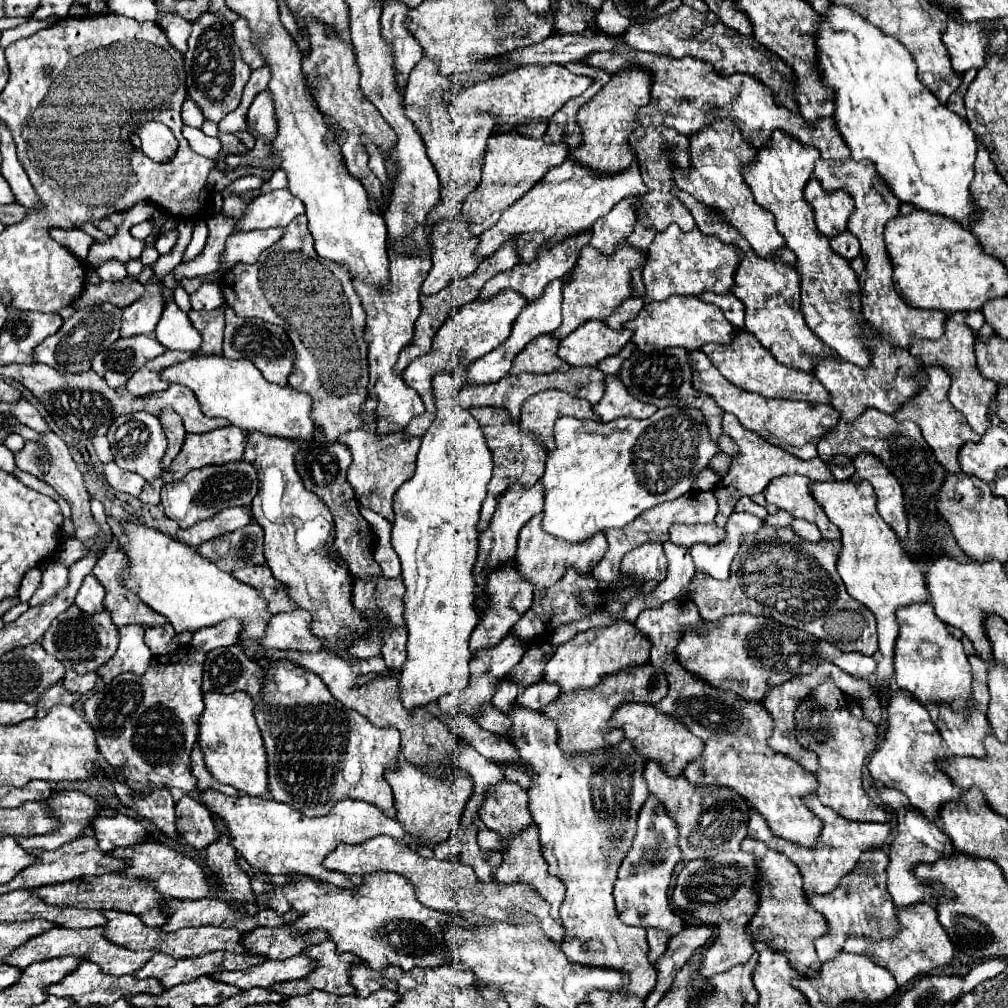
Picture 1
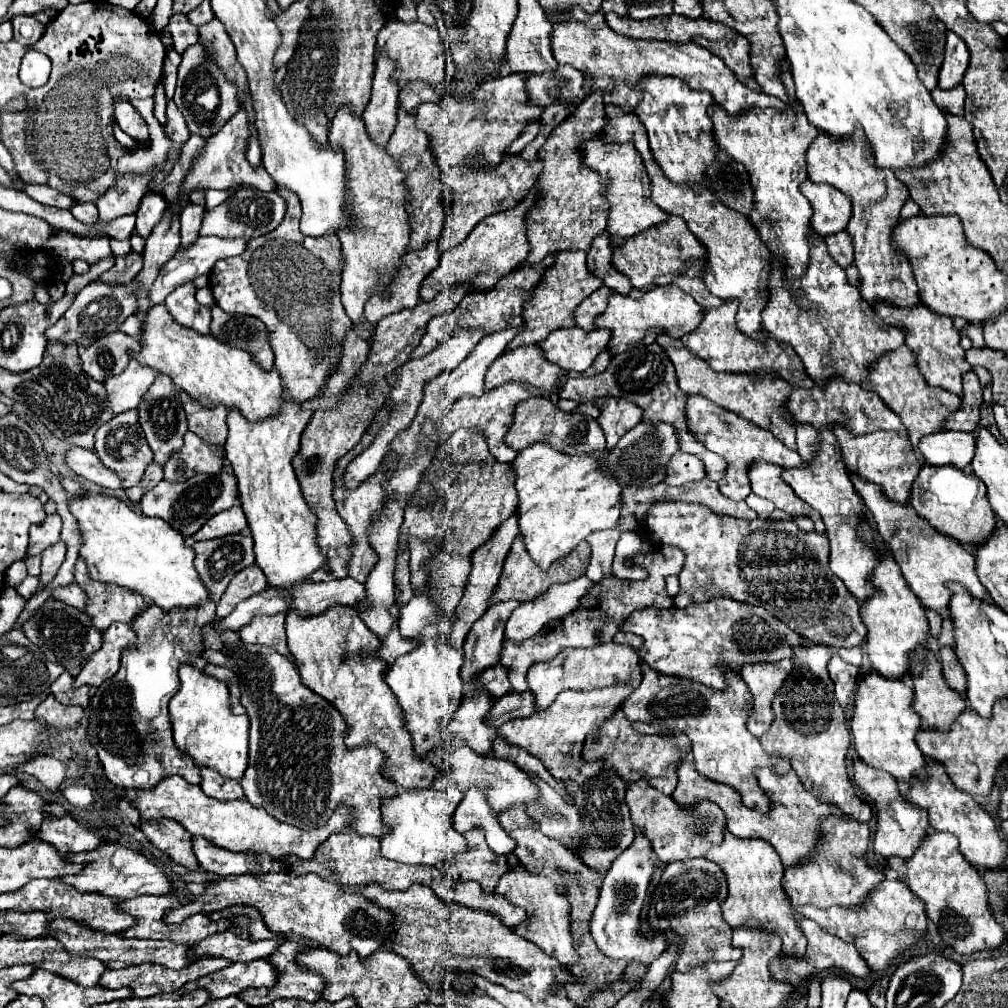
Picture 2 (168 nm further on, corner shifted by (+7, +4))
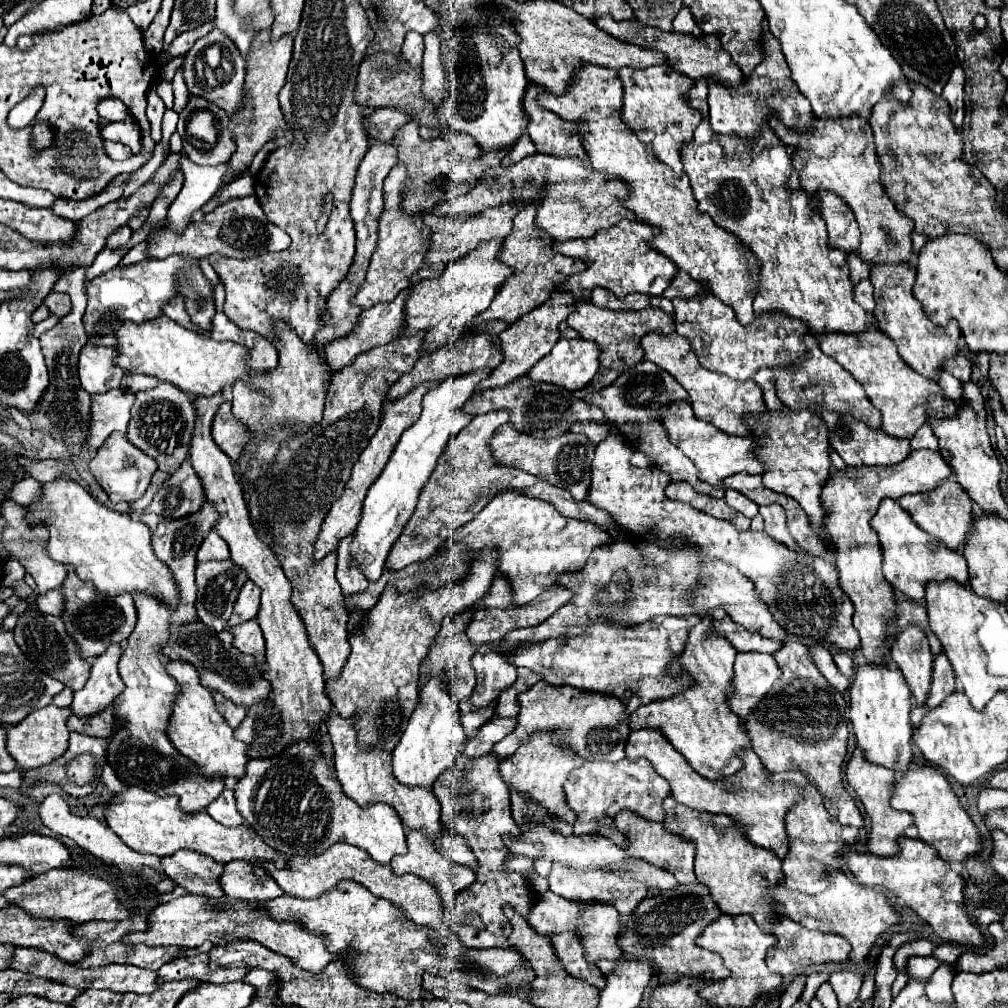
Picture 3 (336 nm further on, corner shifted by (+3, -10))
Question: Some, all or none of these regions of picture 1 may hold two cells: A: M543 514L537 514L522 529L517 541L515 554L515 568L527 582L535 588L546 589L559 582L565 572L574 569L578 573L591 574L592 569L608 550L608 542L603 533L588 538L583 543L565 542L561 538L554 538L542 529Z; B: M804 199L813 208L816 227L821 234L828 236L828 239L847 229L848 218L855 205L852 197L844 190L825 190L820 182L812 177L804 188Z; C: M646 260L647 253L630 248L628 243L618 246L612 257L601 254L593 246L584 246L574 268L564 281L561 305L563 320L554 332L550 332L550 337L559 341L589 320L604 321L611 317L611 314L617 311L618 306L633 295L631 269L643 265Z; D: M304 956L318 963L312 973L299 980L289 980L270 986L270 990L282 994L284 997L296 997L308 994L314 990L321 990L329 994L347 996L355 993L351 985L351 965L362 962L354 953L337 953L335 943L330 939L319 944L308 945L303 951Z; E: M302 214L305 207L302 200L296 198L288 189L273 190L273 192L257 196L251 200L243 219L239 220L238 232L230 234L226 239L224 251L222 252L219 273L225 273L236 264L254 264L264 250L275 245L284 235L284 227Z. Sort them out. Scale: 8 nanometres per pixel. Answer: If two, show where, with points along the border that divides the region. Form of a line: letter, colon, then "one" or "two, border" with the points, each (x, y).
A: one
B: one
C: one
D: one
E: two, border (282, 228), (273, 226), (263, 229), (238, 231)

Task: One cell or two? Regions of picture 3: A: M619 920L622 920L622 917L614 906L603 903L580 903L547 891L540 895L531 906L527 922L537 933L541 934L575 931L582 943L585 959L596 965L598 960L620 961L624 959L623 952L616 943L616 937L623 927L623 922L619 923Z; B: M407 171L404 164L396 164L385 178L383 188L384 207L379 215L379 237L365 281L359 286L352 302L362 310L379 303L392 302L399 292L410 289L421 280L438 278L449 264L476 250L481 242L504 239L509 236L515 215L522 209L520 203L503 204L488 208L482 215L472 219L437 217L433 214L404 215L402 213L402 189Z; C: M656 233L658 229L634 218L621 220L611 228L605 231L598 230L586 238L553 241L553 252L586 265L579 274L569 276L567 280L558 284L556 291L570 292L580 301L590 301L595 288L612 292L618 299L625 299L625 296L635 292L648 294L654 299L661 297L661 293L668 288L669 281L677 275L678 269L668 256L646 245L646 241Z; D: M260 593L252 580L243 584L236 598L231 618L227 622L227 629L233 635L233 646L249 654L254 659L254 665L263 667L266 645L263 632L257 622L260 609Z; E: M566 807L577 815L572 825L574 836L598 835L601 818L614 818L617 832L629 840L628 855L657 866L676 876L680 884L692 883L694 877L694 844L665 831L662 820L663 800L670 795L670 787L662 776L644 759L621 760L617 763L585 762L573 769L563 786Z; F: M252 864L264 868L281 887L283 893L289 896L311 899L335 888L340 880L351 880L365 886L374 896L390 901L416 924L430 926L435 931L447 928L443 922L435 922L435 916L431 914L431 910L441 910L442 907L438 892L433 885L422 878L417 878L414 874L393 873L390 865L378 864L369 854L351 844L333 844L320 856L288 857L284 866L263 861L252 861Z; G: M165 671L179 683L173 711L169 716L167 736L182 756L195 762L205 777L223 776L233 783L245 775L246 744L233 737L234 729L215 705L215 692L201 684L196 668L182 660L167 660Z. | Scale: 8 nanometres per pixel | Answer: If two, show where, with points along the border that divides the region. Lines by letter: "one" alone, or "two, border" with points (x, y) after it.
A: one
B: two, border (421, 216), (421, 221), (429, 229), (428, 247), (422, 266), (409, 279), (411, 285)
C: one
D: two, border (255, 618), (247, 619), (242, 623), (227, 628)
E: two, border (615, 819), (622, 810), (627, 810), (648, 822), (661, 822)
F: one
G: one

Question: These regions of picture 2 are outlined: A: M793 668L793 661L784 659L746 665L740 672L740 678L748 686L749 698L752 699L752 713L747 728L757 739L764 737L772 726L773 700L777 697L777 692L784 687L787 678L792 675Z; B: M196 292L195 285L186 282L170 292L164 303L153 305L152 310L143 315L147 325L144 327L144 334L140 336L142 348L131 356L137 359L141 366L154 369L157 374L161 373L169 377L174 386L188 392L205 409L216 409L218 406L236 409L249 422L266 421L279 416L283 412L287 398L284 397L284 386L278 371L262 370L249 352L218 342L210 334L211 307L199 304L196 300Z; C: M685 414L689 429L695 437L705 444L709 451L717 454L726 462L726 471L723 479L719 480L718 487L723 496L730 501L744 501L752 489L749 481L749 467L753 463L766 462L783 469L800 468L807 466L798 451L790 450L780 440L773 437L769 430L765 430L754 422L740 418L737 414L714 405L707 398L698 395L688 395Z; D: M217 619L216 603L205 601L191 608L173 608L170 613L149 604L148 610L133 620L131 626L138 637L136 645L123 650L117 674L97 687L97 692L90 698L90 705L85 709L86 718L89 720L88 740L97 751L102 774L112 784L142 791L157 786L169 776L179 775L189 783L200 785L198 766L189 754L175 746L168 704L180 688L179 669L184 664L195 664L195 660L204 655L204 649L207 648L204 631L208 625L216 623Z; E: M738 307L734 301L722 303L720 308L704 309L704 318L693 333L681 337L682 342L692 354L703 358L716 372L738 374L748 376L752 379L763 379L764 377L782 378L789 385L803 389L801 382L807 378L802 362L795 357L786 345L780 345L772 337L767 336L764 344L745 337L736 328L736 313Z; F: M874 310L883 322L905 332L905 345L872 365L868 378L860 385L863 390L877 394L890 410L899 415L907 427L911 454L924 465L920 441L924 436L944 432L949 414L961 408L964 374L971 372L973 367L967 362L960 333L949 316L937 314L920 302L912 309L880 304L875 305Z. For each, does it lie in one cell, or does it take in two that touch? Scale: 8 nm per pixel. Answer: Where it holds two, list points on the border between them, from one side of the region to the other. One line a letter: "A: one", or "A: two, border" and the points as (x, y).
A: one
B: two, border (164, 302), (170, 315), (180, 325), (194, 329), (201, 334), (209, 333)
C: one
D: one
E: one
F: two, border (905, 345), (916, 355), (918, 368), (930, 385), (947, 389), (962, 399)

